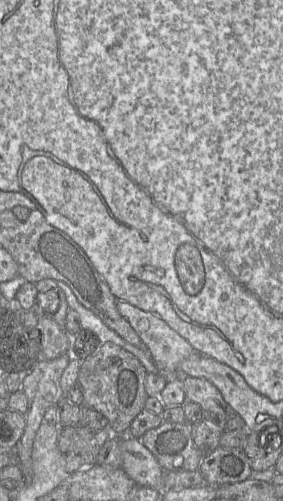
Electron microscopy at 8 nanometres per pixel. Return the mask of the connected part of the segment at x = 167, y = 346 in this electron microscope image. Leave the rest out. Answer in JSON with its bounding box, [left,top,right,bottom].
[116,301,197,373]

